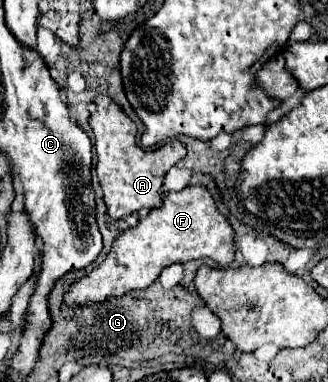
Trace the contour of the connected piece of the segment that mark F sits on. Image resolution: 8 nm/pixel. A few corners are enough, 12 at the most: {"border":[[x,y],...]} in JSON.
{"border":[[207,188],[167,192],[75,282],[67,304],[153,284],[175,262],[235,260]]}

